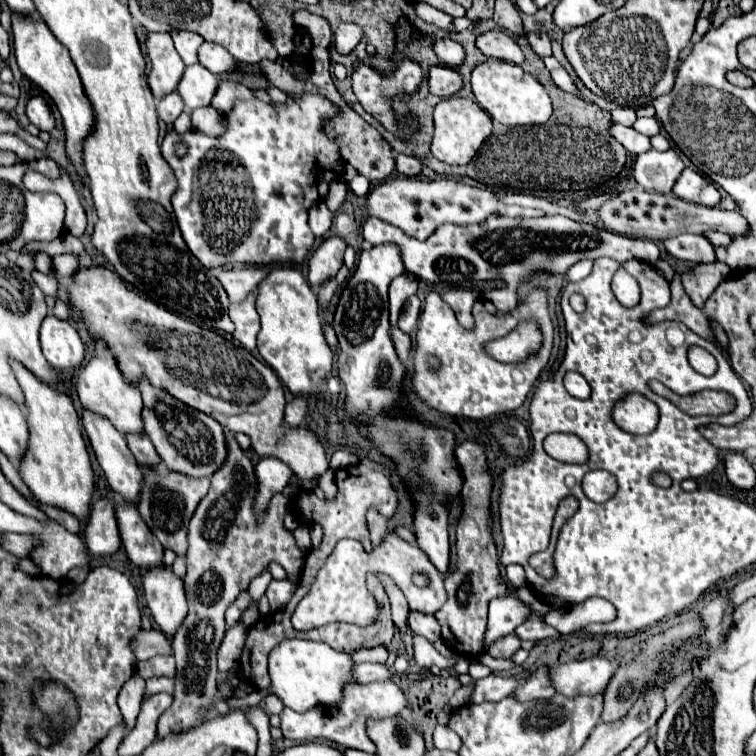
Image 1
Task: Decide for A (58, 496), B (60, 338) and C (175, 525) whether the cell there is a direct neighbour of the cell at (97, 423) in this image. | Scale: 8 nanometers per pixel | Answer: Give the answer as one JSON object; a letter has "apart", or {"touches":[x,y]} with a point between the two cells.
{"A":{"touches":[81,424]},"B":"apart","C":{"touches":[141,488]}}

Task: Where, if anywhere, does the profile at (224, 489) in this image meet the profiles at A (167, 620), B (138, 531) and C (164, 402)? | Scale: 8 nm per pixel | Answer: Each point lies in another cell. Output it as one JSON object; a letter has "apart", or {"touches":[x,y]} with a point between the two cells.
{"A":{"touches":[187,610]},"B":"apart","C":{"touches":[227,453]}}

